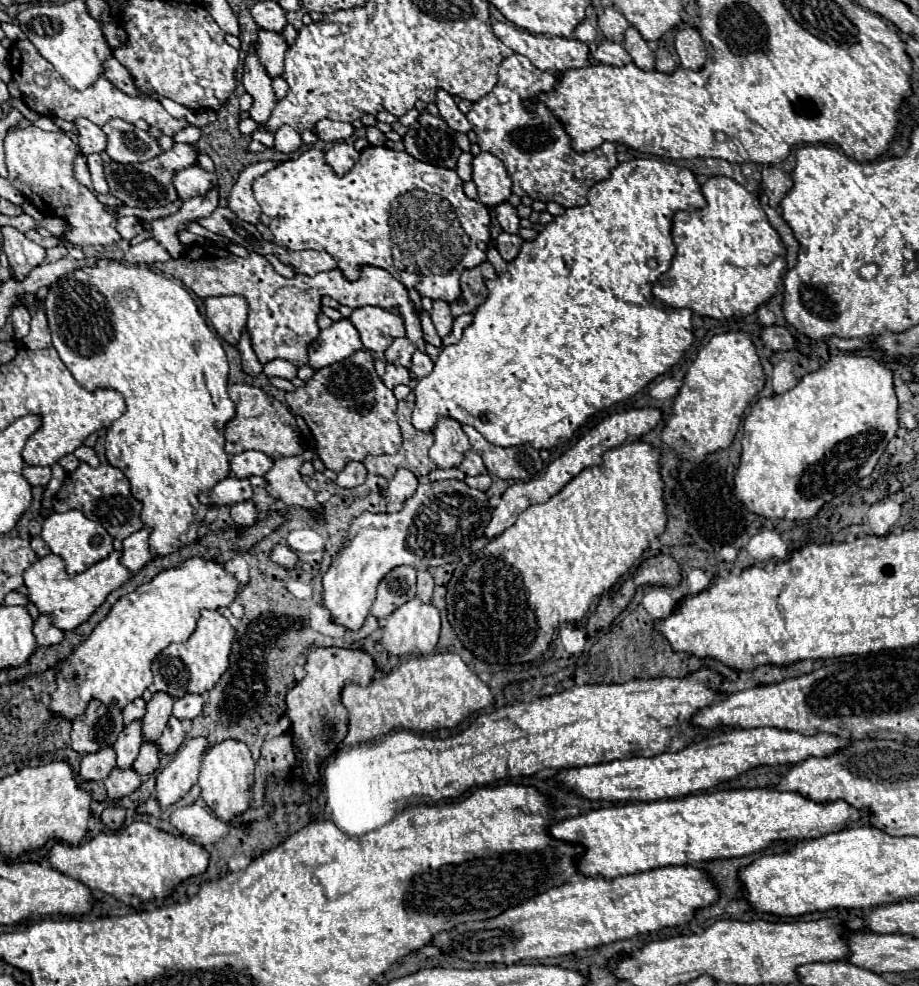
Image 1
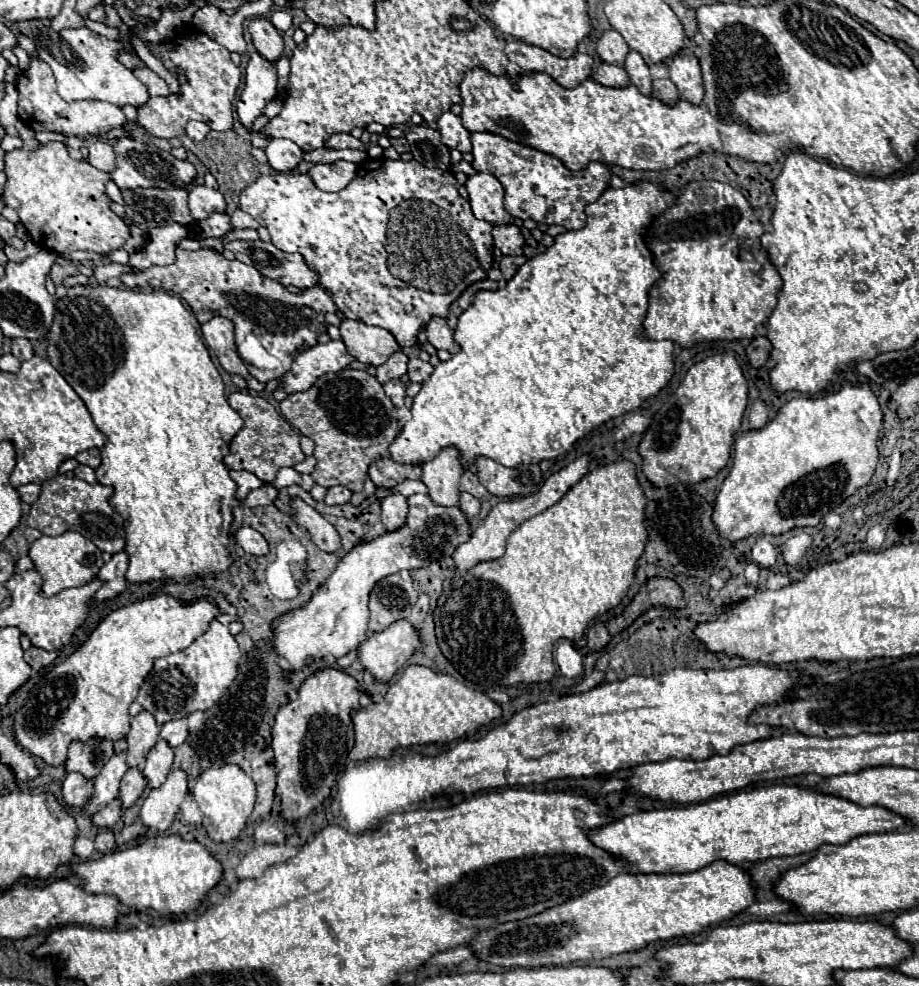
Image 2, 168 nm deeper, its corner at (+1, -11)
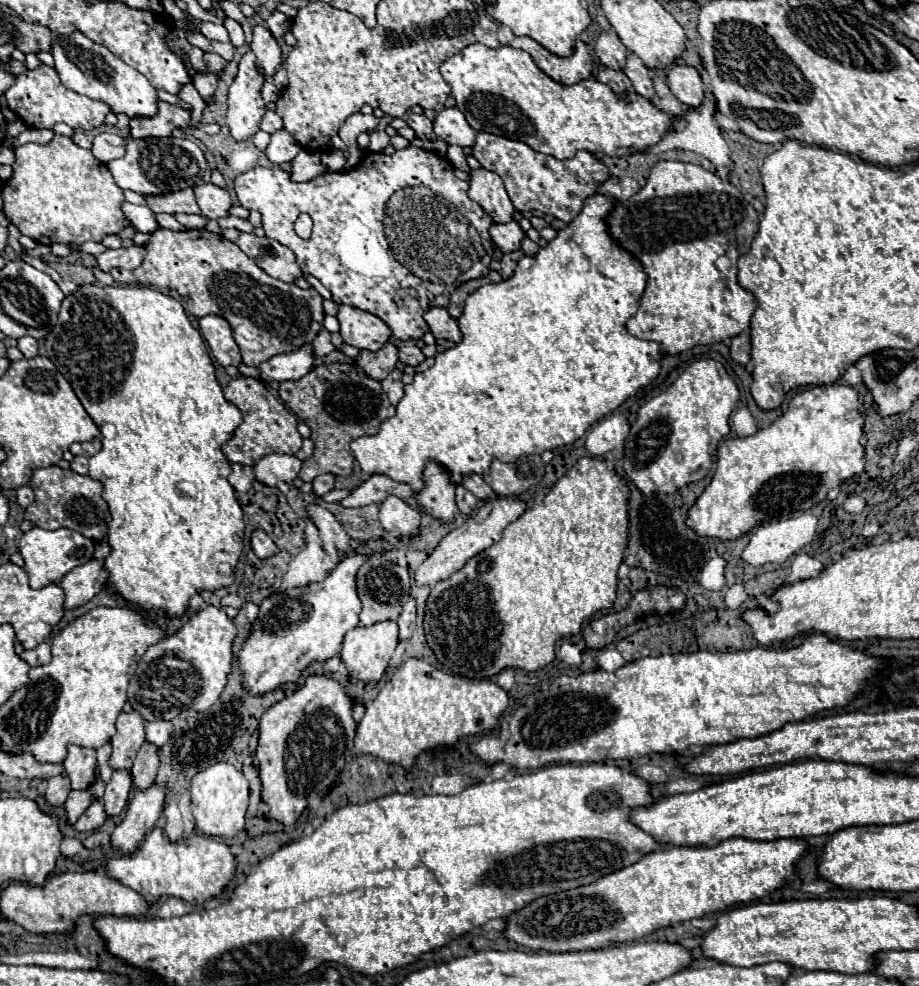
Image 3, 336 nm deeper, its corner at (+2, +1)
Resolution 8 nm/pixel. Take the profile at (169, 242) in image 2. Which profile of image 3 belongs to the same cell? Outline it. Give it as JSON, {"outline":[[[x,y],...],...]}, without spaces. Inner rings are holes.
{"outline":[[[138,246],[106,250],[104,254],[96,256],[96,268],[100,268],[102,272],[110,272],[112,268],[134,270],[142,264],[142,258],[144,258],[144,248],[138,248]]]}

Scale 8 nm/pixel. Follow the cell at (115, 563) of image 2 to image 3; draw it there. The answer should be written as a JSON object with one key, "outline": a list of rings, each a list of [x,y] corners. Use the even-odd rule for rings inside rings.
{"outline":[[[90,560],[84,566],[70,570],[58,584],[64,590],[64,608],[80,608],[92,596],[96,596],[108,580],[108,572],[104,572],[100,560]]]}

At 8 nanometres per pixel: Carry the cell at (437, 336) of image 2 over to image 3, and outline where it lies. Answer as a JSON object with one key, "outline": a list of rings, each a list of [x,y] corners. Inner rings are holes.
{"outline":[[[428,308],[428,312],[424,312],[424,320],[430,326],[430,332],[434,334],[436,340],[452,340],[452,342],[460,342],[462,340],[462,332],[458,328],[458,322],[448,314],[446,308]]]}

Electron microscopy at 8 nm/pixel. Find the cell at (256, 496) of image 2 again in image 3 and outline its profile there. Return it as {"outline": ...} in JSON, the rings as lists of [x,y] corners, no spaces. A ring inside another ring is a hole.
{"outline":[[[268,454],[264,456],[256,466],[254,474],[256,480],[260,480],[266,486],[276,486],[280,480],[292,482],[300,472],[302,460],[288,454]]]}

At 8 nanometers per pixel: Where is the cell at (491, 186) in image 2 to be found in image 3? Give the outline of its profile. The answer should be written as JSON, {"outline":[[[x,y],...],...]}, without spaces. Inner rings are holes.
{"outline":[[[486,168],[472,170],[468,196],[476,204],[480,204],[482,210],[486,214],[490,214],[494,222],[498,222],[498,224],[512,222],[512,214],[514,214],[512,202],[504,190],[500,176],[496,176],[494,172],[488,172]]]}

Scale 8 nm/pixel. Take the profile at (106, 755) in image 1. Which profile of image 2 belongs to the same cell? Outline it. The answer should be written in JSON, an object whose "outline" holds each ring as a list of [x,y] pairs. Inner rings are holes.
{"outline":[[[71,772],[63,780],[63,798],[69,806],[81,808],[93,796],[93,788],[95,788],[93,780],[89,780],[77,772]]]}

